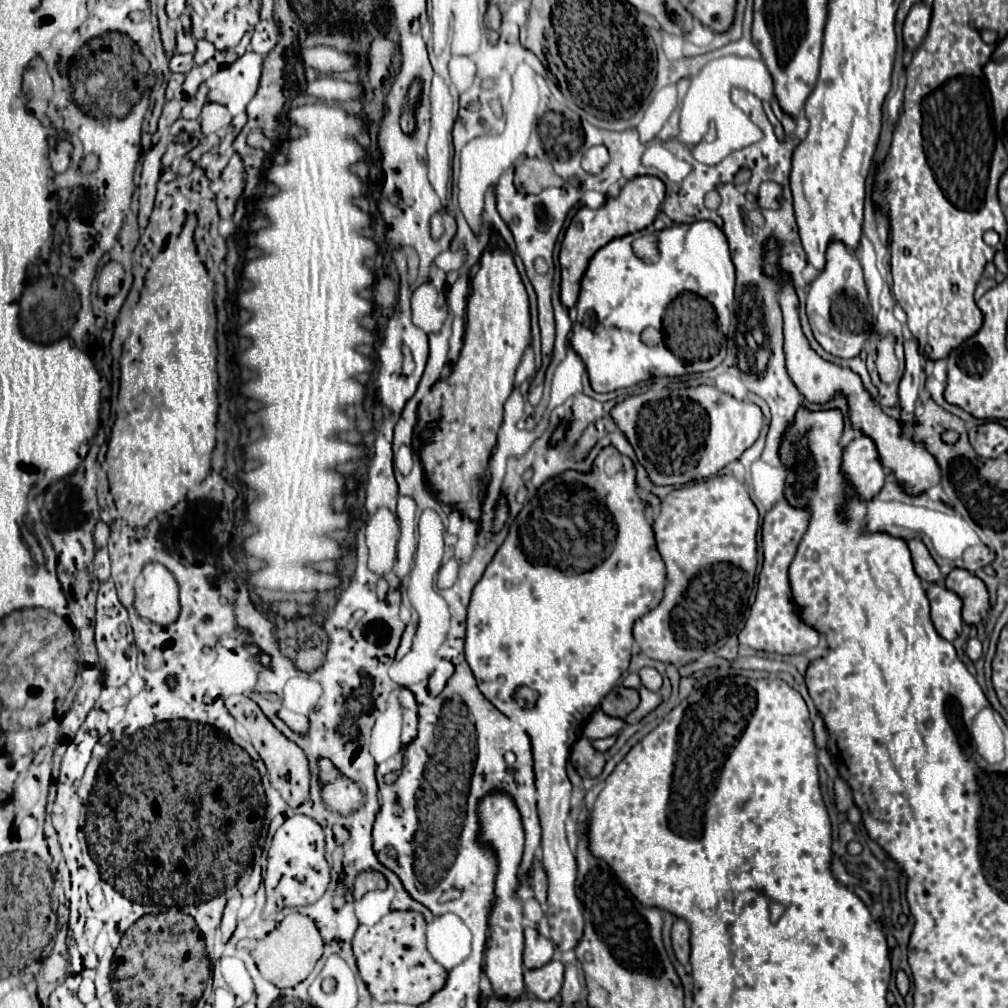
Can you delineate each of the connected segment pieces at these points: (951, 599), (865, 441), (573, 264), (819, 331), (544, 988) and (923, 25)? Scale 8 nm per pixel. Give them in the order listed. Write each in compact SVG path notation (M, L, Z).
M930 584L928 600L936 632L944 640L954 642L956 636L962 632L962 600L952 590L938 584Z
M866 434L856 436L844 450L842 470L852 482L856 494L862 500L870 500L880 492L886 480L886 470L880 462L876 444Z
M638 176L626 182L626 186L620 190L620 194L616 198L608 198L606 204L598 210L590 210L590 208L580 208L576 212L576 216L572 218L562 248L560 248L560 270L562 270L562 282L560 282L560 296L562 296L562 304L572 308L578 300L578 292L580 292L580 280L582 274L588 266L588 260L592 258L592 254L602 248L604 244L608 244L614 238L626 236L626 234L634 234L634 232L642 232L644 228L648 228L658 210L660 204L664 200L664 182L658 176Z
M830 242L826 250L826 266L810 282L808 298L806 298L806 314L818 344L826 352L840 358L858 356L868 336L866 330L858 330L858 328L870 328L868 306L870 306L868 290L858 254L854 250L848 250L844 242Z
M550 960L540 968L524 972L526 990L534 994L538 1000L554 1000L560 994L562 980L564 980L564 964L556 960Z
M918 2L912 6L910 14L904 20L904 30L902 30L902 38L904 38L906 48L916 50L920 46L920 42L924 40L924 36L928 32L930 16L932 16L932 10L924 2Z

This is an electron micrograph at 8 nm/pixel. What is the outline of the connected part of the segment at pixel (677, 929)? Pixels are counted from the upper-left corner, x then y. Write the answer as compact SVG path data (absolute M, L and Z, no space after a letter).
M676 920L672 926L672 948L680 964L688 964L690 960L690 928L684 920Z

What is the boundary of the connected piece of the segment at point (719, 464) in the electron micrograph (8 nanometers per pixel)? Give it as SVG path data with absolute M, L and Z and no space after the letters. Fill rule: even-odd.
M704 384L680 390L648 390L630 396L614 406L612 418L656 484L688 484L716 474L732 460L738 460L762 430L762 412L756 404L740 402Z

